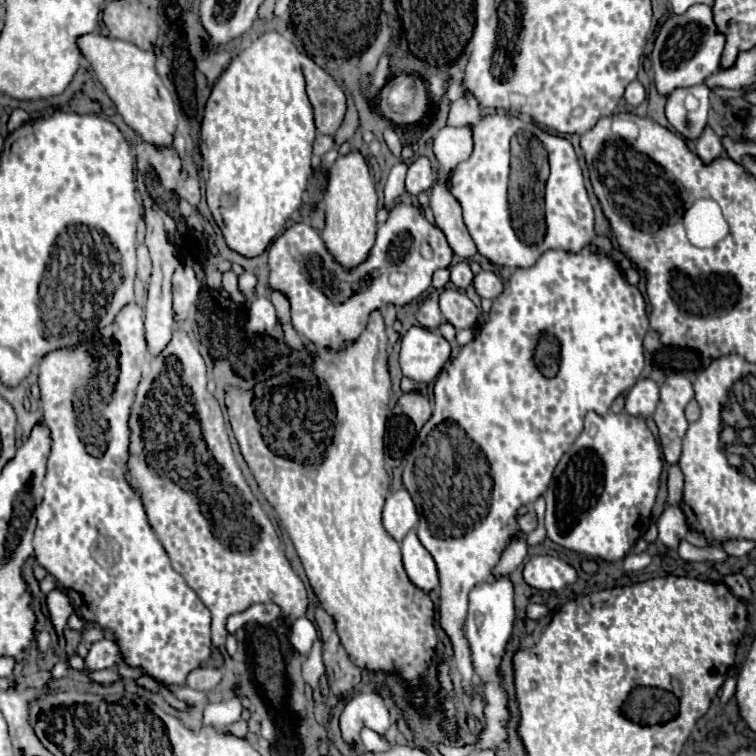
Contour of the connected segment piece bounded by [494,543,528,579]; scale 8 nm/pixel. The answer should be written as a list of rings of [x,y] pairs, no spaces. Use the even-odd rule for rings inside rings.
[[[518,543],[518,545],[508,545],[506,551],[502,553],[496,569],[494,569],[494,579],[496,577],[508,577],[526,557],[526,549],[528,545],[526,543]]]

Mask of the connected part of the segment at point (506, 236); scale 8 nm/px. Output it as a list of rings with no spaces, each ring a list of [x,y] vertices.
[[[486,115],[472,127],[472,141],[474,141],[472,155],[456,165],[456,169],[450,173],[448,185],[456,201],[462,205],[464,223],[480,255],[484,255],[490,263],[502,267],[524,269],[532,267],[538,261],[538,257],[550,249],[580,253],[584,247],[588,247],[588,243],[594,237],[594,209],[590,205],[584,187],[578,157],[574,153],[572,143],[566,137],[550,135],[542,131],[536,123],[524,123],[518,117]]]

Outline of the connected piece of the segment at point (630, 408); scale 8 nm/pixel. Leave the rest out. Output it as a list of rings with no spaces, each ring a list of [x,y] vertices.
[[[638,379],[638,383],[626,395],[624,411],[628,415],[650,417],[658,405],[658,399],[660,399],[658,385],[652,379]]]

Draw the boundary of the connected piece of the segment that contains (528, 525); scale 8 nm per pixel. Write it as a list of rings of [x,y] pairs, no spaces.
[[[528,511],[526,515],[520,515],[518,517],[518,525],[524,533],[530,533],[536,529],[536,513],[534,511]]]

